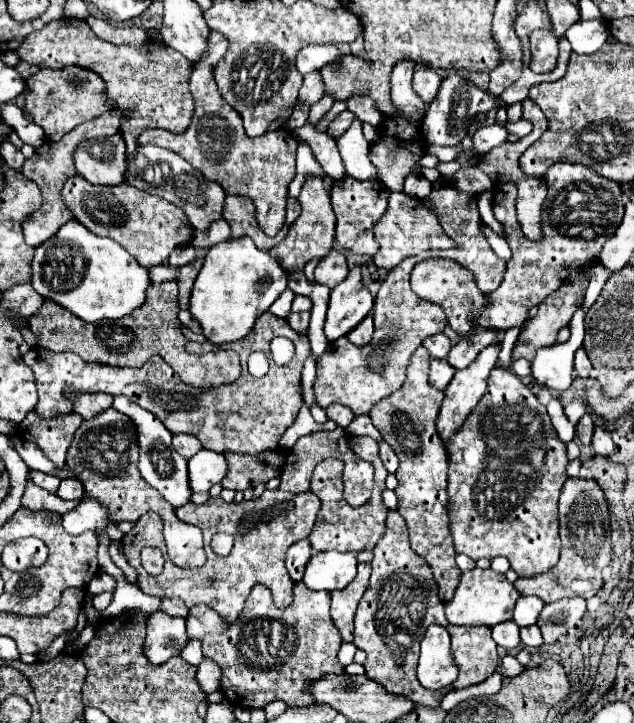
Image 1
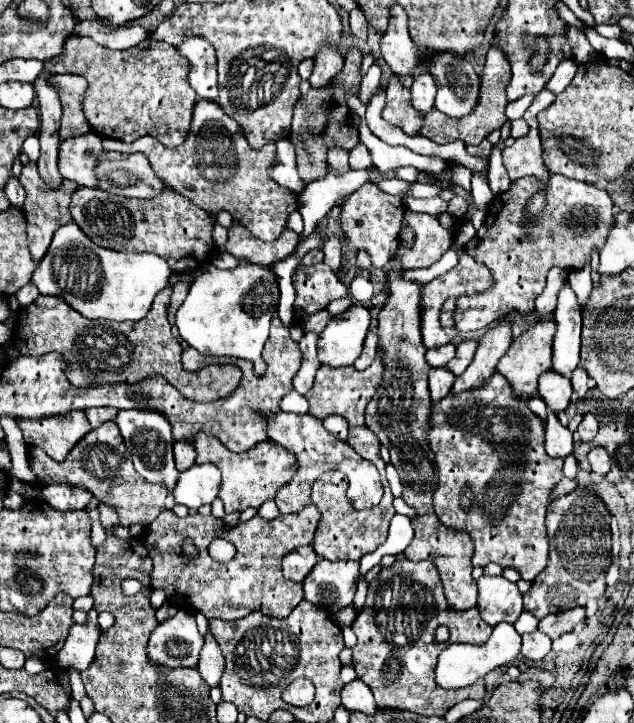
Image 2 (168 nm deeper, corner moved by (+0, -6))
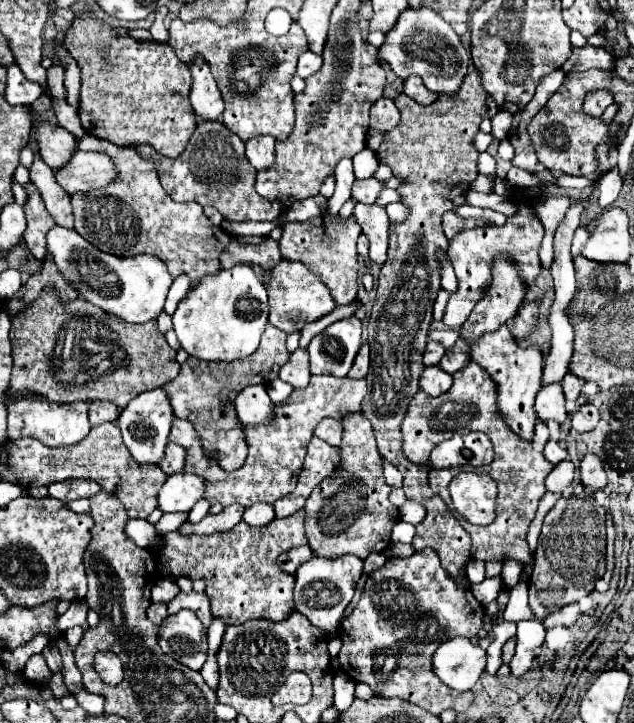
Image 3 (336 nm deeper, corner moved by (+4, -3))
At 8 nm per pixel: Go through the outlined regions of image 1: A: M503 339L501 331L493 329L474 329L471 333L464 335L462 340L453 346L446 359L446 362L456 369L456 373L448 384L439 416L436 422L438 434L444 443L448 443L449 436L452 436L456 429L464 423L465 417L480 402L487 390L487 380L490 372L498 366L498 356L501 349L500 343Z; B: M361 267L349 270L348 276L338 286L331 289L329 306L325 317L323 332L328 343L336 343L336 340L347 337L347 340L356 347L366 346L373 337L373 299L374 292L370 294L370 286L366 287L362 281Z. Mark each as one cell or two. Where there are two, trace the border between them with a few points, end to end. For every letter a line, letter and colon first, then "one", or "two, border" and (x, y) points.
A: two, border (499, 343), (494, 342), (487, 345), (468, 365), (456, 369)
B: two, border (371, 313), (358, 324), (347, 336)

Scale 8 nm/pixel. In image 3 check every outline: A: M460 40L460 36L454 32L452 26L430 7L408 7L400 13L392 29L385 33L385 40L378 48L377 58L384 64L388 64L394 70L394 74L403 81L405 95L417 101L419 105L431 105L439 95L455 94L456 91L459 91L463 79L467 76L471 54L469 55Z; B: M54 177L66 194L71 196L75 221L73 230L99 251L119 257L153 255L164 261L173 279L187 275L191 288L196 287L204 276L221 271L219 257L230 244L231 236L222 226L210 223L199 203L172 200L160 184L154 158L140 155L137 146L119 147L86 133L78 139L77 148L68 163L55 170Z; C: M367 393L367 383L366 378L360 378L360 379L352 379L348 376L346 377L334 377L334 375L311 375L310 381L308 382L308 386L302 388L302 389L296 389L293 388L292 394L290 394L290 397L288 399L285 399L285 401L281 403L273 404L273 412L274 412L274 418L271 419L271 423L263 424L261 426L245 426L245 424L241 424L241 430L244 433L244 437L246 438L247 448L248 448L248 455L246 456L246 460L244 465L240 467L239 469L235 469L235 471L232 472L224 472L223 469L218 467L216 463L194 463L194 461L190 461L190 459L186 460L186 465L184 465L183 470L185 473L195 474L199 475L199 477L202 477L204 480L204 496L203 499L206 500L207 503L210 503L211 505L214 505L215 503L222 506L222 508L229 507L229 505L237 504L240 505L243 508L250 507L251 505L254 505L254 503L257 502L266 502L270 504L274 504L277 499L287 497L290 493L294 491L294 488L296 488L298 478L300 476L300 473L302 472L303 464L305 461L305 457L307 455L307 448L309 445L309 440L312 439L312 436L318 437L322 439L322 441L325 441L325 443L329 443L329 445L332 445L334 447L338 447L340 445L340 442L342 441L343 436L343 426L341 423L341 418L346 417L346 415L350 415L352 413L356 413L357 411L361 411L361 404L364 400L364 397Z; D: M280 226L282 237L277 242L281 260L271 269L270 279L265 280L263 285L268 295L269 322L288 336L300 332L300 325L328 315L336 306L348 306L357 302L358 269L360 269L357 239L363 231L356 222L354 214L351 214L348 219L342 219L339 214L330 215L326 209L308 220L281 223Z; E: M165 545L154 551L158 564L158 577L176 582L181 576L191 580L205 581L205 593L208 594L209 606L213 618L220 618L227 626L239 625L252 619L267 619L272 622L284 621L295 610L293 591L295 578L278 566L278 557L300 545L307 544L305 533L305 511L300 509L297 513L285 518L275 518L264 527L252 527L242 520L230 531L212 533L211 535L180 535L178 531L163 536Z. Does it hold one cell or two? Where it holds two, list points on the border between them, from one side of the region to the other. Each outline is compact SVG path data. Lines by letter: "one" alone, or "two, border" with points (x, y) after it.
A: two, border (403, 82), (411, 74), (416, 74), (430, 90), (439, 94)
B: two, border (76, 149), (107, 154), (115, 167), (116, 176), (103, 186), (76, 191), (71, 196)
C: two, border (340, 420), (329, 416), (324, 417), (313, 430), (314, 435)
D: two, border (281, 260), (299, 260), (302, 262), (327, 288), (331, 299), (337, 305)
E: one

